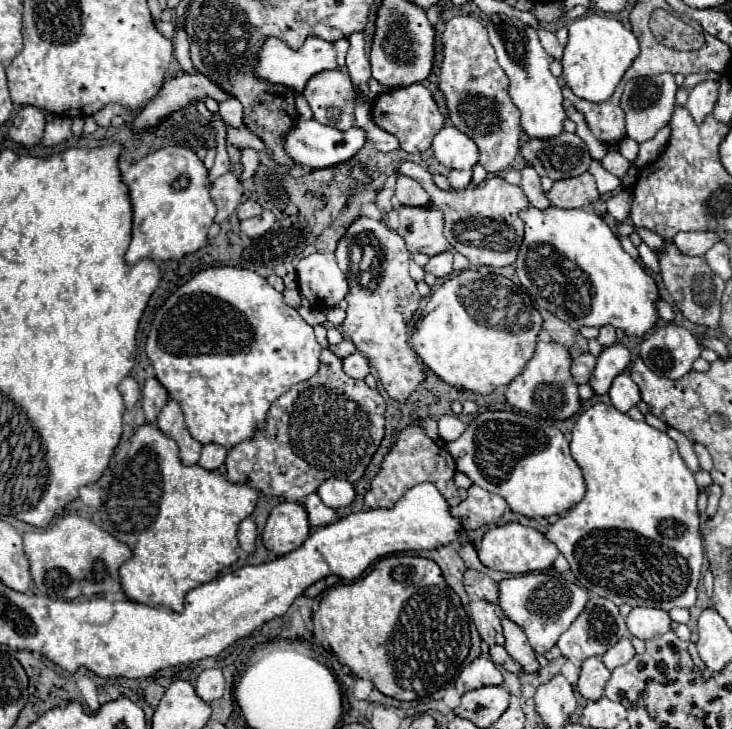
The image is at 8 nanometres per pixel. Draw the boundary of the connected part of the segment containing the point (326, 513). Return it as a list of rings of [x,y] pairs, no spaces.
[[[310,494],[306,496],[304,500],[304,508],[308,512],[308,522],[312,528],[318,528],[318,526],[326,526],[334,520],[338,520],[338,514],[334,508],[328,508],[326,504],[322,504],[322,500],[318,498],[318,494]]]

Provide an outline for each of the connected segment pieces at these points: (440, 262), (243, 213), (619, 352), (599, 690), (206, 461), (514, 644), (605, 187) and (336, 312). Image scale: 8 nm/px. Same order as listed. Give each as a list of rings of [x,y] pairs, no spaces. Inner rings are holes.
[[[442,252],[432,256],[430,262],[424,266],[424,272],[434,274],[436,278],[446,278],[452,274],[452,252]]]
[[[244,200],[240,206],[238,206],[238,220],[246,220],[246,218],[252,218],[252,216],[260,216],[262,214],[262,206],[254,200]]]
[[[614,344],[602,350],[602,354],[598,356],[598,364],[592,372],[590,378],[590,386],[596,394],[608,394],[612,380],[624,372],[630,364],[630,352],[622,346],[622,344]]]
[[[594,656],[584,660],[582,674],[578,678],[578,692],[586,700],[600,700],[604,696],[604,686],[610,678],[610,670],[604,666],[604,662]]]
[[[206,444],[202,448],[202,456],[198,460],[198,466],[202,466],[204,470],[218,470],[226,460],[226,448],[218,446],[218,444]]]
[[[502,616],[502,626],[506,636],[506,652],[524,668],[524,672],[538,672],[540,664],[536,660],[536,652],[530,648],[522,628],[518,628],[518,624],[510,622],[506,616]]]
[[[594,160],[594,162],[592,162],[590,172],[592,172],[592,174],[594,174],[594,178],[596,178],[596,184],[598,184],[598,192],[600,192],[600,194],[614,192],[614,190],[618,190],[618,188],[622,186],[622,180],[620,180],[618,176],[610,174],[608,170],[604,170],[604,168],[600,166],[600,162],[598,162],[598,160]]]
[[[332,306],[332,308],[328,308],[324,314],[326,314],[326,320],[328,320],[332,326],[340,326],[340,324],[344,322],[344,316],[346,316],[340,306]]]

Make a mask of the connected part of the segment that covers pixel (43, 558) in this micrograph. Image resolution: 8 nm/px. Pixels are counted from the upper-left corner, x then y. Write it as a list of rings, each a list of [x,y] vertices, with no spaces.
[[[78,514],[60,518],[52,528],[44,532],[26,532],[24,554],[28,558],[36,588],[42,594],[58,600],[74,600],[80,596],[90,598],[104,592],[122,592],[118,568],[132,556],[126,544],[118,542],[112,534]]]

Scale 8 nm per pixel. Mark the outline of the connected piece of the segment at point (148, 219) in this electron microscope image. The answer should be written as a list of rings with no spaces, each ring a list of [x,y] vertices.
[[[168,146],[168,148],[162,148],[162,150],[148,154],[142,160],[131,164],[124,163],[124,168],[119,168],[119,170],[122,180],[128,186],[128,196],[130,196],[132,214],[134,214],[132,242],[126,250],[124,262],[132,266],[132,264],[136,264],[144,258],[150,258],[150,260],[180,260],[182,256],[200,250],[206,244],[208,228],[212,226],[212,220],[216,216],[216,208],[214,208],[214,202],[212,202],[210,192],[206,188],[208,170],[204,168],[204,164],[196,156],[196,152],[190,150],[190,148],[184,148],[184,146]]]

